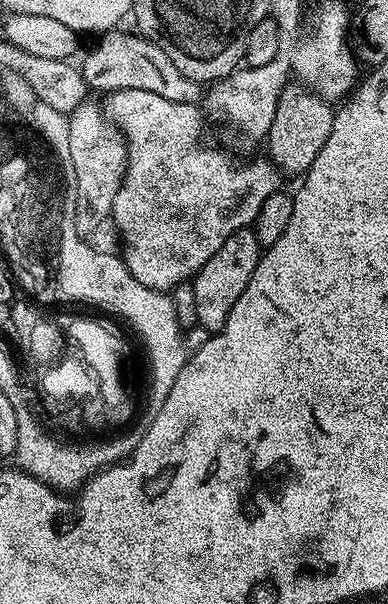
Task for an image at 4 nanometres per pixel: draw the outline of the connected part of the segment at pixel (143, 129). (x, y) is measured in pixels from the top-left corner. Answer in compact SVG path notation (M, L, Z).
M123 88L117 92L107 93L105 100L108 100L103 101L102 104L105 116L119 128L120 133L124 136L124 141L128 144L128 165L124 171L122 186L114 198L110 217L111 223L113 225L116 223L116 228L120 231L121 238L124 239L124 252L122 251L124 265L138 282L142 282L142 285L149 287L150 290L171 293L172 289L178 287L179 284L191 281L196 272L202 270L202 266L206 266L206 262L210 262L210 258L214 258L214 254L218 254L218 250L222 250L222 246L226 246L226 238L230 238L238 230L255 225L258 210L262 210L262 202L266 202L266 198L270 198L270 194L281 191L282 173L275 164L267 159L231 160L226 153L211 148L208 145L208 136L204 133L205 113L196 104L174 102L170 98L162 98L162 94L154 94L150 90L134 90L133 88Z

